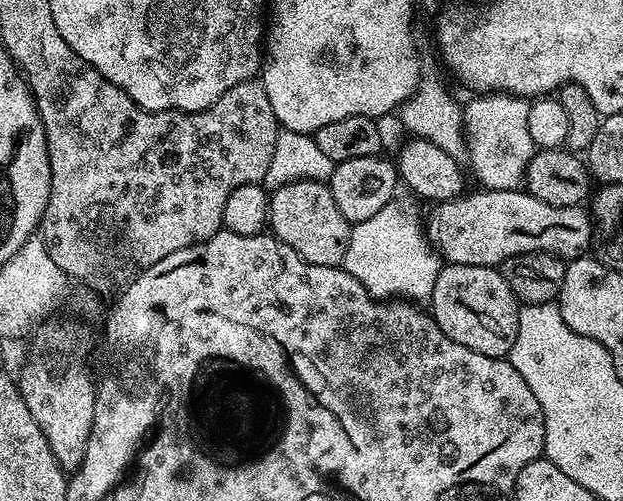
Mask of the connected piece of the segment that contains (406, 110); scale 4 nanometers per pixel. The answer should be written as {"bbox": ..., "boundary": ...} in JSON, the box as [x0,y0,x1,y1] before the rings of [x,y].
{"bbox":[396,49,468,161],"boundary":[[[424,49],[418,51],[418,84],[414,86],[414,91],[405,99],[396,114],[403,128],[411,136],[432,141],[432,145],[440,145],[444,153],[462,161],[468,155],[464,136],[464,107],[461,102],[458,104],[450,96],[450,91],[446,88],[441,73],[438,72],[439,60],[435,52],[431,51],[424,51]]]}

